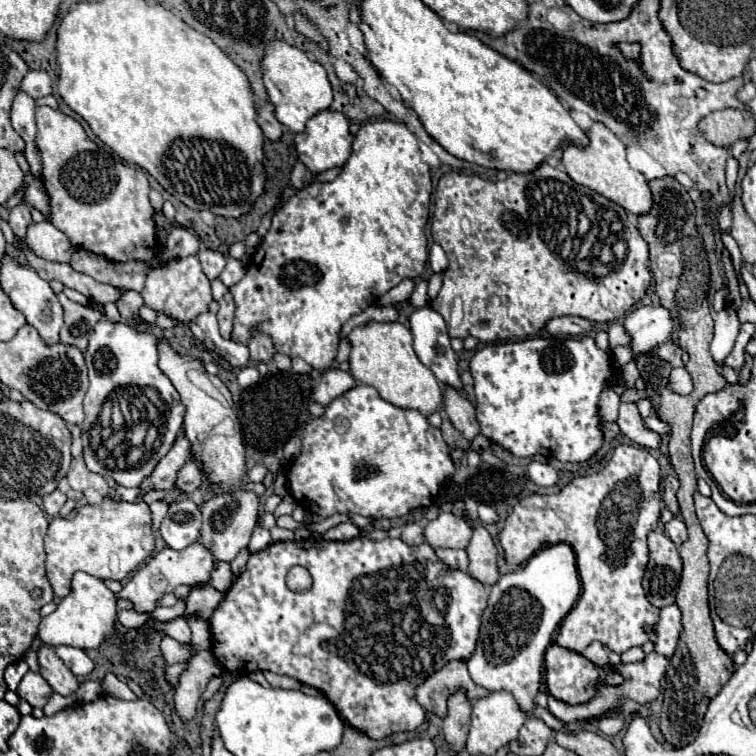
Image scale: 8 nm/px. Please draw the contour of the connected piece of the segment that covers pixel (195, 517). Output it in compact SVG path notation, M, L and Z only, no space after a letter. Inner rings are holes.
M189 501L171 503L167 517L159 529L161 537L171 549L185 549L201 537L201 511L199 507Z

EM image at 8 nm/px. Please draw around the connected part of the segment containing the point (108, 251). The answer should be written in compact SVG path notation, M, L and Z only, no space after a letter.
M37 107L37 147L41 151L43 169L41 179L49 195L51 217L49 221L63 231L75 247L87 249L91 253L103 255L109 261L145 261L151 263L157 257L157 239L155 239L155 221L153 207L149 203L149 181L143 169L129 167L117 161L107 149L101 149L93 143L79 121L69 115L63 115L51 107Z

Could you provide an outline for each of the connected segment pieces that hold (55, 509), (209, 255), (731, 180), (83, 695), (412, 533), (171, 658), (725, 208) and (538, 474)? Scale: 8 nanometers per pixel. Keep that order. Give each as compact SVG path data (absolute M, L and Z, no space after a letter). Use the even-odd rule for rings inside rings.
M55 489L53 493L49 493L49 495L45 495L45 497L43 497L43 507L45 507L47 515L57 517L57 515L59 515L59 509L63 507L63 503L65 503L65 501L67 501L67 495L65 495L65 493L61 493L59 489Z
M201 249L199 253L197 253L197 257L199 257L199 261L201 261L201 265L203 265L203 273L207 275L207 279L217 279L219 277L219 273L223 271L223 267L225 267L225 257L219 253L219 251L211 251L211 249Z
M729 155L727 159L727 187L729 187L729 199L733 199L733 191L735 191L735 183L737 183L737 159L733 155Z
M81 681L77 689L77 699L83 703L95 701L101 695L101 683L99 681Z
M409 523L409 525L405 525L403 527L403 535L401 535L401 539L407 543L407 545L421 545L423 541L425 541L425 537L423 537L423 529L417 525L417 523Z
M169 635L161 639L161 653L169 665L186 662L191 656L191 646L177 643Z
M725 203L725 205L721 205L721 211L719 211L719 229L721 231L729 231L731 221L733 221L733 217L731 217L731 205Z
M537 461L529 463L527 473L529 473L529 479L531 479L535 485L539 485L539 487L551 487L551 485L555 485L557 479L559 479L553 465L537 463Z

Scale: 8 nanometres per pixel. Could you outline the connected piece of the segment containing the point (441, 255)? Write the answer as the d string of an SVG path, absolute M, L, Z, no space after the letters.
M435 243L433 247L431 247L431 251L429 251L429 263L431 263L431 269L435 271L435 273L439 273L439 271L445 271L445 267L447 267L447 255L445 255L445 251Z

